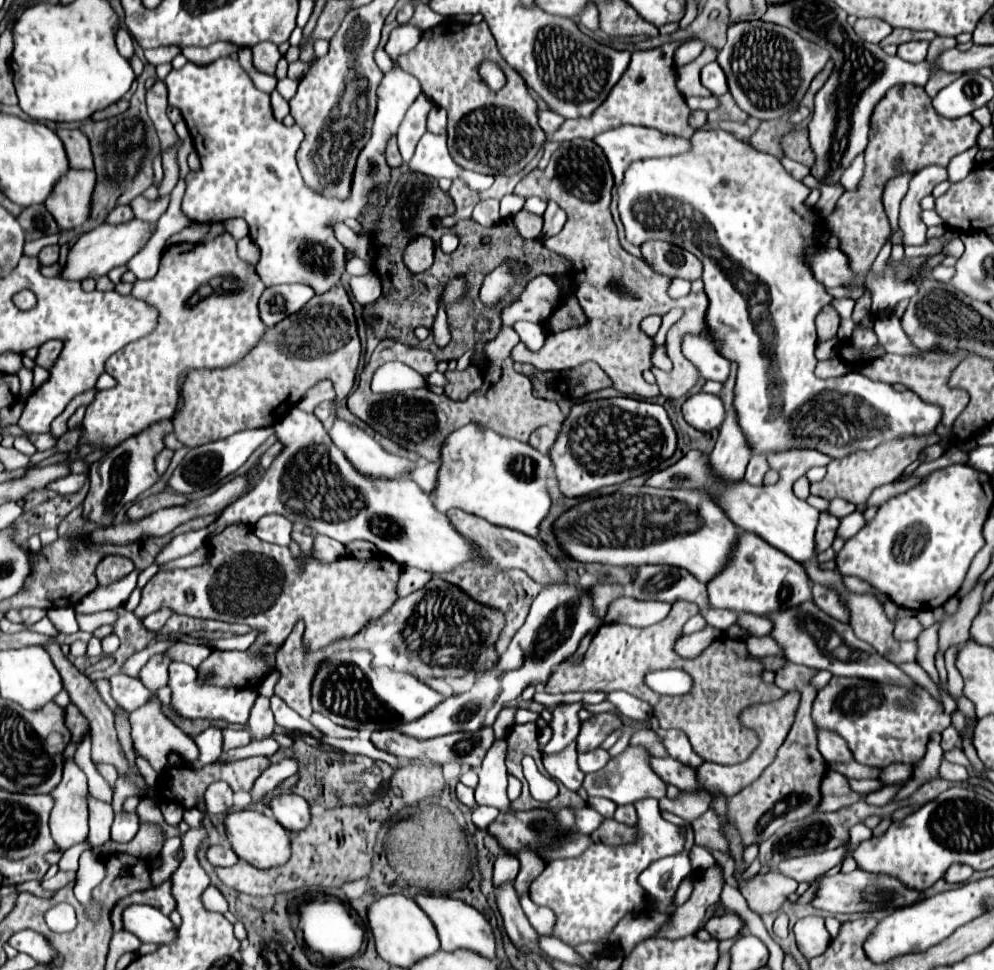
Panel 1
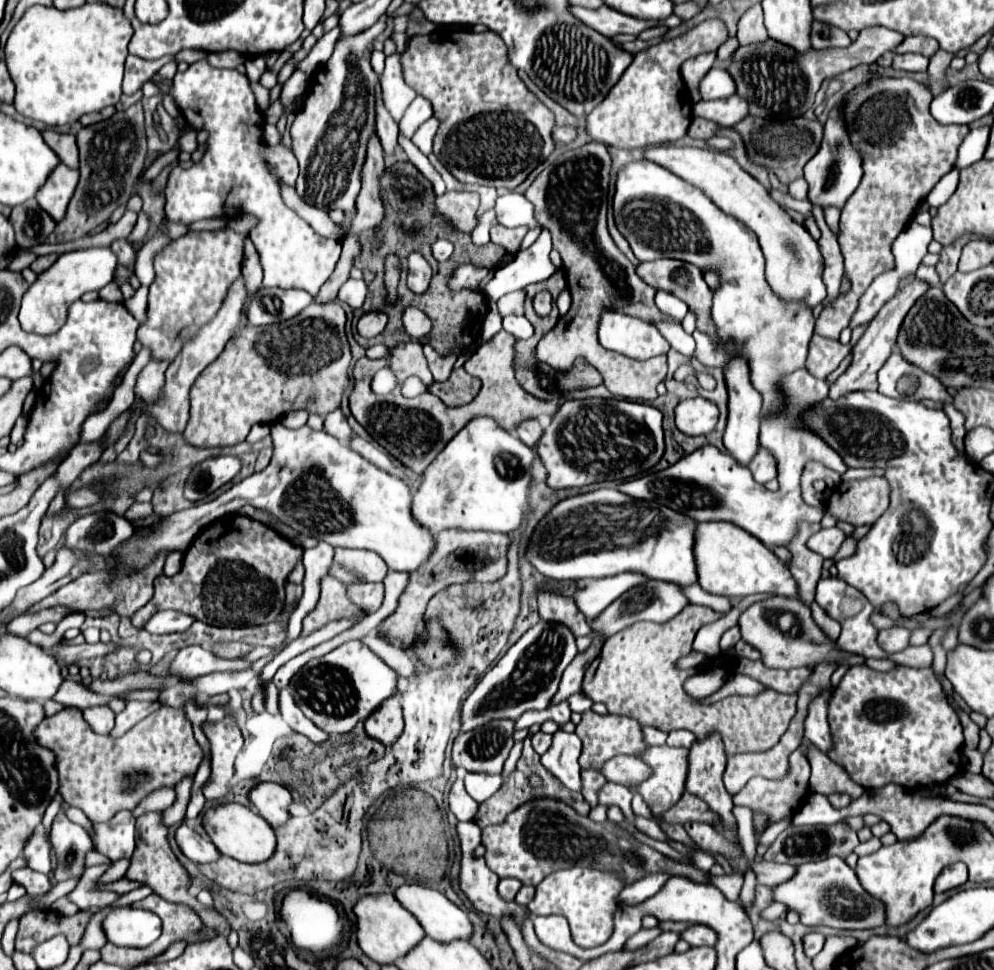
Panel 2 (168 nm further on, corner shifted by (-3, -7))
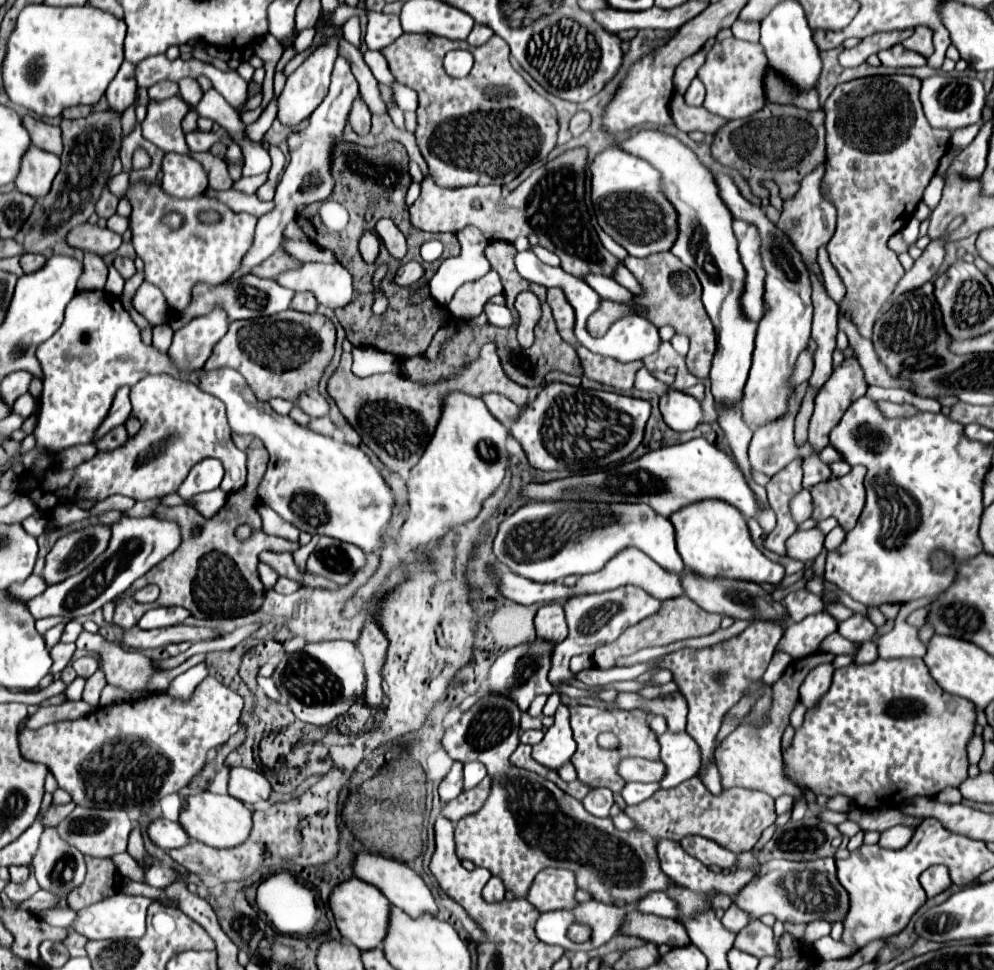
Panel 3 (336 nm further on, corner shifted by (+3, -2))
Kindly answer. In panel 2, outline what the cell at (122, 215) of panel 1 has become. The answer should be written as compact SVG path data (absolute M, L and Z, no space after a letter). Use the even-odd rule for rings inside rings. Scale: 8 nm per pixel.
M116 239L116 241L112 241L112 249L118 255L118 265L132 267L132 263L134 263L134 249L128 243L128 239Z

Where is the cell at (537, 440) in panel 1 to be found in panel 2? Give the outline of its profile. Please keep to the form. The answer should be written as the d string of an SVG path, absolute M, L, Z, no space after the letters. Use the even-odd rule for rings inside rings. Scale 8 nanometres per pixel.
M528 419L526 423L520 423L518 429L516 429L516 435L522 443L526 443L528 447L536 447L538 445L538 439L542 437L542 425L538 419Z

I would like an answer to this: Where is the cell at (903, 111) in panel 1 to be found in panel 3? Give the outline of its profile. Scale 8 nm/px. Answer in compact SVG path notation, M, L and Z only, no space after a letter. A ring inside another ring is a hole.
M868 76L838 84L824 104L828 160L822 180L822 194L838 212L838 226L832 240L826 244L826 250L832 266L846 286L846 296L840 310L852 312L852 322L862 338L872 336L876 316L892 296L896 282L904 276L898 256L888 250L886 242L912 218L918 202L922 200L924 188L936 174L940 158L946 154L950 144L948 130L938 130L928 124L918 100L918 92L920 80L914 76Z

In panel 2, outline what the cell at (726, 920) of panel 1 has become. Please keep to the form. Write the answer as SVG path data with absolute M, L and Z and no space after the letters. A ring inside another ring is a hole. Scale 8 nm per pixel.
M694 925L682 933L682 939L688 941L692 947L700 947L700 945L714 947L718 941L718 935L706 925Z

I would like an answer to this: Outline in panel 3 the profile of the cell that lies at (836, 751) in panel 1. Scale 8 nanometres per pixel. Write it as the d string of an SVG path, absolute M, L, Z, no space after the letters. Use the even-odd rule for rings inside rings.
M820 664L808 674L804 684L800 686L800 700L806 704L806 708L812 708L822 698L822 694L830 688L832 676L834 676L832 664Z

